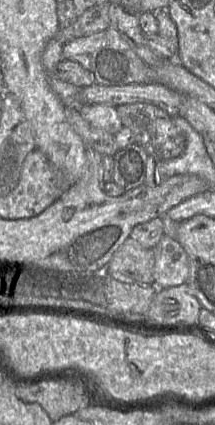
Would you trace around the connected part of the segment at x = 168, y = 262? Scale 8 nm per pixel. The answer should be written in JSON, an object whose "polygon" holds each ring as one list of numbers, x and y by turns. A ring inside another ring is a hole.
{"polygon":[[163,235,153,248,153,253,155,286,169,288,186,283,189,275,188,256,176,239]]}

